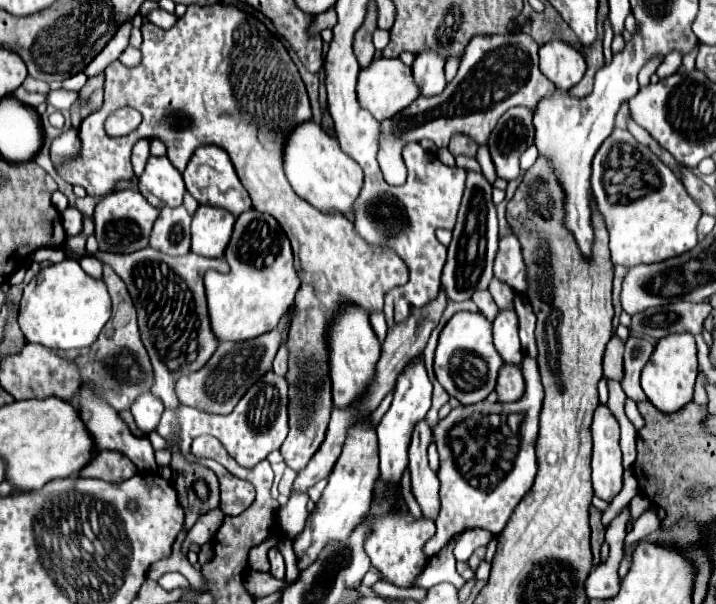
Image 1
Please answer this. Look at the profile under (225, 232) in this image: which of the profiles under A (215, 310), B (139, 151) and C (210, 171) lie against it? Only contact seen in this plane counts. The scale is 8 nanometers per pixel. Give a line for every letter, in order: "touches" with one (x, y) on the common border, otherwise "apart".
A: touches (230, 237)
B: apart
C: touches (219, 207)

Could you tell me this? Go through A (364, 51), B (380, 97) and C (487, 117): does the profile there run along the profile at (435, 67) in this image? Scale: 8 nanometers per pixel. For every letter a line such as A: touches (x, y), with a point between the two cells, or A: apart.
A: apart
B: touches (414, 81)
C: touches (436, 95)

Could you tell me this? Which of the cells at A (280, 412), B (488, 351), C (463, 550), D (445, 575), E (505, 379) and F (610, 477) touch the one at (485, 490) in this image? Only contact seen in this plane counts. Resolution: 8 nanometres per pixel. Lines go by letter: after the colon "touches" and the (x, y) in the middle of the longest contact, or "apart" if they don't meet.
A: apart
B: touches (472, 403)
C: touches (476, 527)
D: touches (443, 548)
E: touches (524, 389)
F: apart

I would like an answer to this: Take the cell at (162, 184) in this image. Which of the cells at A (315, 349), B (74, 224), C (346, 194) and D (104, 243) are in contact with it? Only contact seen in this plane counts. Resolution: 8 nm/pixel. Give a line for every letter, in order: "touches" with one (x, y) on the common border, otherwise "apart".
A: touches (173, 164)
B: apart
C: apart
D: touches (146, 199)

